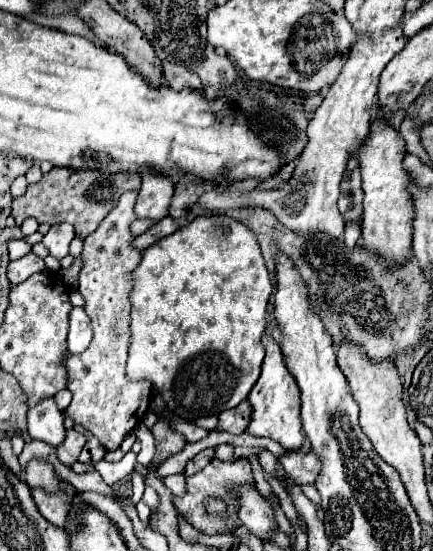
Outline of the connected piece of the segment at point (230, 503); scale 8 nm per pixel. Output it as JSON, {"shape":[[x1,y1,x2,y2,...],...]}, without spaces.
{"shape":[[213,458,203,470,199,470,193,476,187,476,185,484,187,484,187,492,181,498,173,496,173,504,179,510,181,518,185,518,193,528,197,528,197,530,201,530,205,534,223,534,223,532,229,530,227,520,221,514,209,514,207,512,207,508,205,508,205,500,207,498,221,498,227,504,227,512,225,514,227,516,239,516,239,510,237,510,239,508,237,486,239,484,249,484,251,488,255,486,253,468,251,468,249,458,235,458,235,460,229,460,229,462]]}

